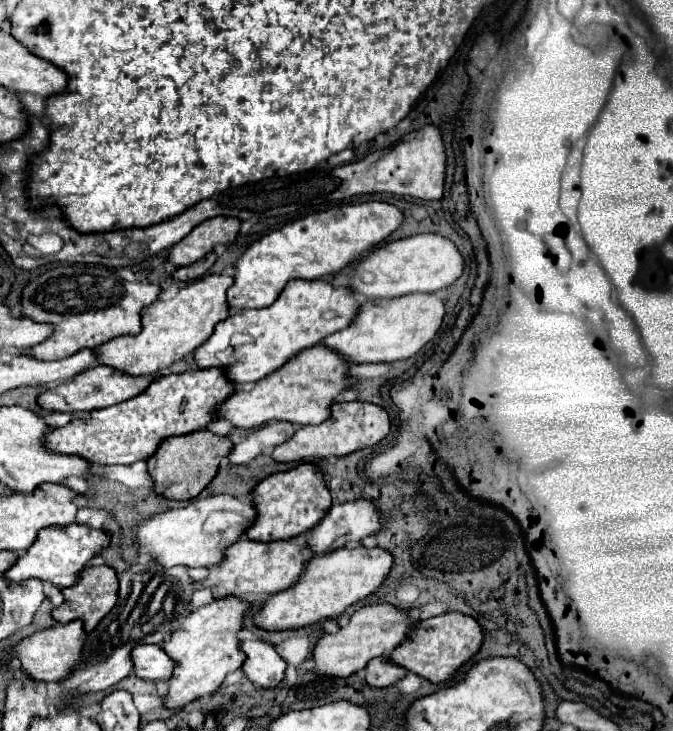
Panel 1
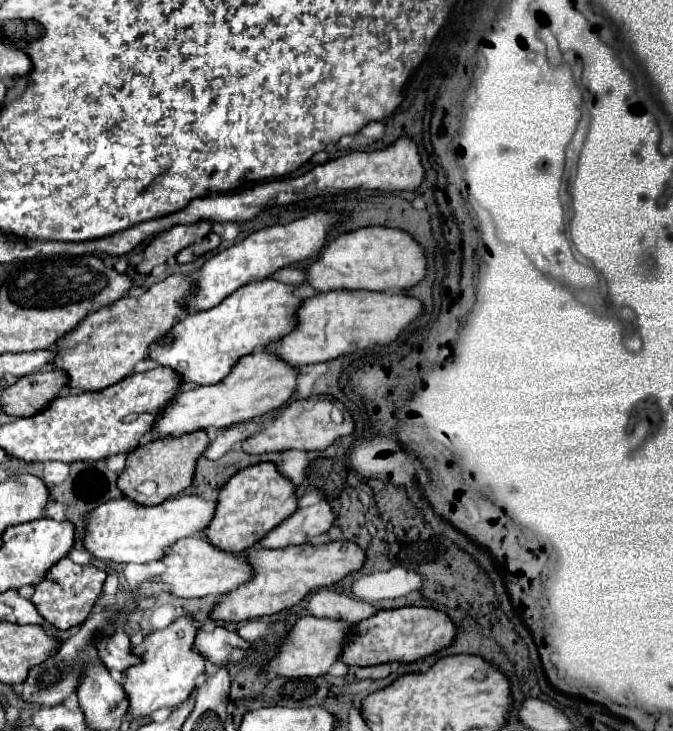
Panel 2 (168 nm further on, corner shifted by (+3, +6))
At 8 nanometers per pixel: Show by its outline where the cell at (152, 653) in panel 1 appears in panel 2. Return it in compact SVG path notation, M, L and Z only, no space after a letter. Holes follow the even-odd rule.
M116 632L114 636L110 638L98 638L100 644L98 644L98 658L102 658L102 664L108 668L108 670L126 670L134 664L138 664L140 660L132 654L132 648L130 648L130 640L124 632Z

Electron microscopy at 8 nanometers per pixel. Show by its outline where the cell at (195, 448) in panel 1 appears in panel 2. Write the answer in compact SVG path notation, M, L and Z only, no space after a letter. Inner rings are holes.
M204 430L198 432L190 432L184 436L168 436L162 440L154 440L148 446L140 444L138 448L134 448L128 458L126 458L126 466L118 478L118 488L120 492L130 498L132 502L140 504L140 506L148 506L148 504L160 504L164 500L168 500L170 496L176 496L178 492L182 492L184 488L190 486L192 476L194 476L194 466L196 460L202 456L202 452L206 450L206 446L210 444L210 438ZM146 480L156 482L156 492L154 496L146 496L138 492L138 486Z

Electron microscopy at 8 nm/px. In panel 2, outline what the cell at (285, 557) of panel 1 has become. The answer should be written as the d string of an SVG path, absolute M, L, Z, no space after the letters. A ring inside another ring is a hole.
M190 536L174 542L170 550L162 556L166 570L158 574L158 582L168 586L168 592L178 598L202 598L202 596L222 596L240 584L248 582L252 576L252 568L246 564L240 554L216 550L202 536Z

